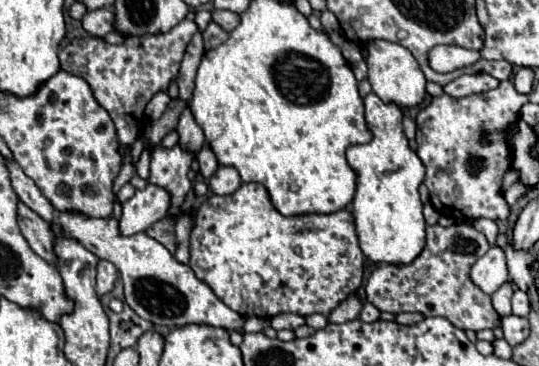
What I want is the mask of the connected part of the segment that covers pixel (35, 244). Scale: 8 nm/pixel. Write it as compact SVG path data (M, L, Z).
M19 204L19 228L25 240L29 242L31 250L41 256L49 264L57 264L57 256L53 254L53 230L51 226L41 220L31 208Z

